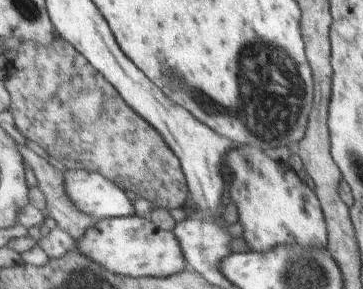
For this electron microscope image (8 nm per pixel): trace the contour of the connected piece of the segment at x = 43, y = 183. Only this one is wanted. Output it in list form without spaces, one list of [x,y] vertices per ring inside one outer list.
[[[17,144],[17,146],[26,163],[31,163],[29,169],[34,173],[46,197],[46,208],[50,216],[56,221],[58,227],[75,237],[76,241],[79,240],[92,224],[95,225],[97,219],[81,212],[68,197],[65,179],[60,170],[33,153],[32,149],[25,144]]]

